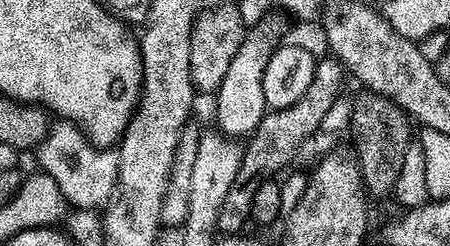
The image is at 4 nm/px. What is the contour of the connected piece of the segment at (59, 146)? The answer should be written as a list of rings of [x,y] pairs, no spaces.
[[[57,121],[49,128],[48,135],[35,149],[40,170],[63,193],[66,204],[79,211],[97,211],[104,208],[113,194],[117,181],[117,152],[113,149],[97,147],[74,123]]]

